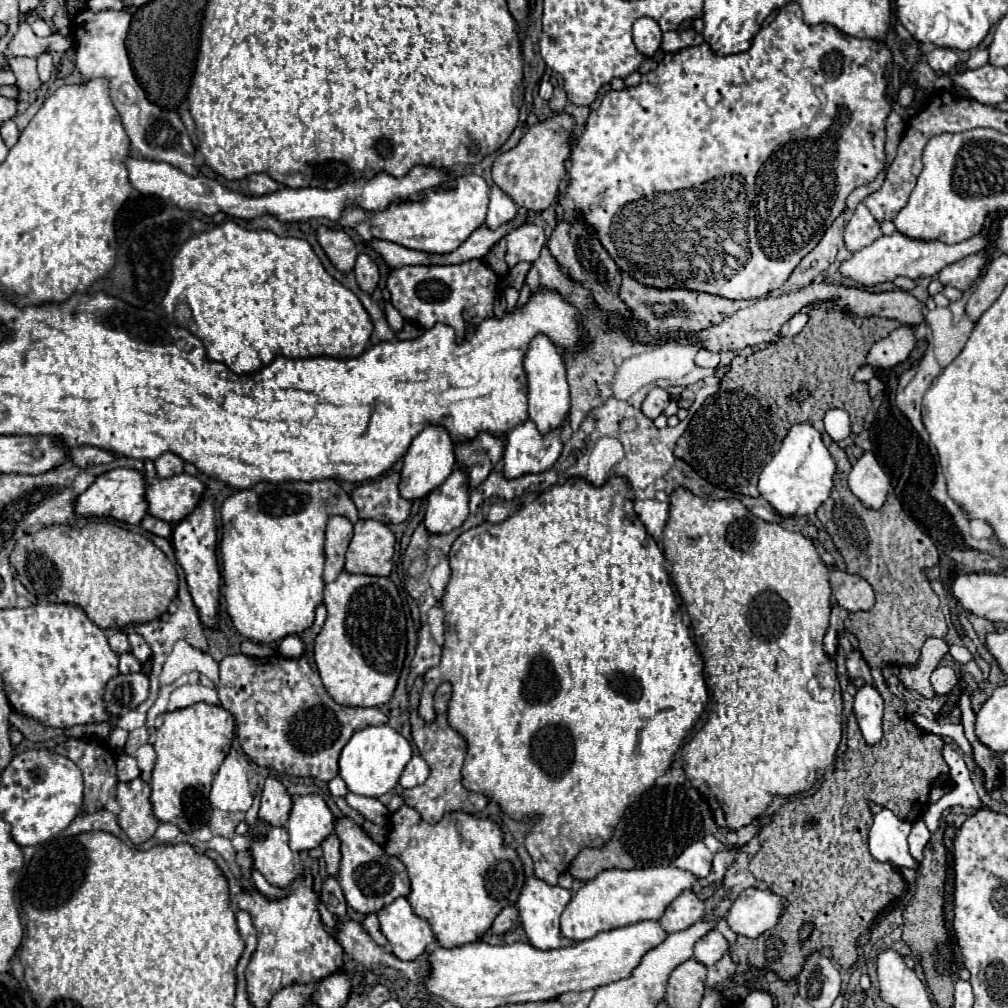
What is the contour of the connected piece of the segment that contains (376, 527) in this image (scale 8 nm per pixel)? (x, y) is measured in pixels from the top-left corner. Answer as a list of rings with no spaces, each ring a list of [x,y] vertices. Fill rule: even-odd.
[[[359,519],[353,529],[349,549],[345,553],[345,571],[353,575],[389,575],[393,569],[395,537],[389,527],[375,519]]]

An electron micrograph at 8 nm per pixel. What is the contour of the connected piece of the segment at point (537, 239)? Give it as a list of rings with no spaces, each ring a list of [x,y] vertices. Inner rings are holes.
[[[523,223],[515,229],[511,229],[507,235],[507,261],[508,267],[517,265],[519,261],[537,261],[541,247],[547,243],[543,227],[535,225],[535,223]]]

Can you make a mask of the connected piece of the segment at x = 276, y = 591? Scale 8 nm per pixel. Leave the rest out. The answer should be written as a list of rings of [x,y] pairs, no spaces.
[[[335,479],[323,481],[299,481],[299,483],[257,483],[251,489],[243,489],[225,499],[221,507],[223,537],[223,581],[227,613],[241,635],[255,643],[281,641],[291,633],[303,633],[313,625],[315,607],[323,601],[323,563],[325,563],[325,525],[333,515],[343,515],[355,523],[357,507],[351,497],[341,489]]]

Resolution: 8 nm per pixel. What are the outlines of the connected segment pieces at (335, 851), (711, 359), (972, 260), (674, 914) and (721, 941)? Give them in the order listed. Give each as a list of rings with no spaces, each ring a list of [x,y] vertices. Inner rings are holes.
[[[329,835],[323,845],[323,859],[325,859],[325,865],[327,865],[327,875],[337,875],[339,871],[339,861],[341,861],[341,853],[339,853],[339,839],[337,835]]]
[[[701,349],[695,357],[695,363],[699,367],[717,367],[719,365],[719,353],[713,353],[713,351],[707,351],[707,349]]]
[[[975,253],[975,255],[963,257],[961,261],[951,263],[945,269],[941,269],[939,281],[943,285],[951,285],[959,291],[967,291],[981,275],[985,263],[987,263],[987,253]]]
[[[687,889],[685,893],[681,893],[667,907],[667,911],[661,917],[661,925],[663,925],[663,929],[667,933],[675,933],[675,931],[689,929],[691,925],[695,925],[703,917],[705,917],[705,905],[703,905],[703,901],[695,895],[695,891]]]
[[[711,929],[707,935],[703,935],[697,943],[695,943],[695,953],[693,953],[693,959],[697,959],[699,963],[703,965],[713,965],[715,961],[719,961],[729,949],[729,943],[727,939],[717,931],[717,929]]]

